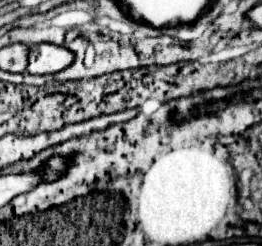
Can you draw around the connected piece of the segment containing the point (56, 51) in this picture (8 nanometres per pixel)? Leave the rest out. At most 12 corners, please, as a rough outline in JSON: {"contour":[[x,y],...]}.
{"contour":[[36,44],[30,74],[56,74],[74,62],[74,52]]}

